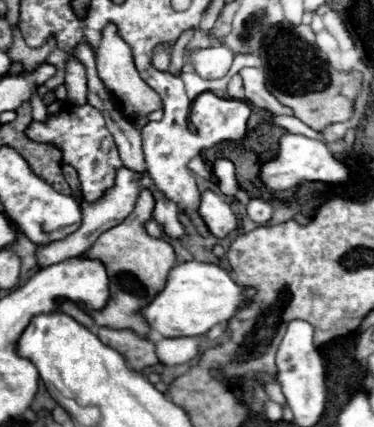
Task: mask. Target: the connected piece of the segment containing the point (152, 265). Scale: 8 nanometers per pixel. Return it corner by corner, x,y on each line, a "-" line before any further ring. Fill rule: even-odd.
142,189
138,195
138,201
134,205
134,211
128,215
128,219
124,223
112,227
112,231
106,231
104,235
100,235
100,239
94,243
92,251
84,253
92,259
100,259
108,267
108,277
110,277
108,307
104,307
104,311
92,313
92,319
96,321
96,325
110,327
110,329
128,327
142,339
148,339
148,333
150,333
150,325
148,325
146,317
142,315
142,311
166,287
170,269
178,265
172,245
164,239
154,239
144,231
144,223
148,219
152,219
154,205
156,205
156,201
154,201
152,191

